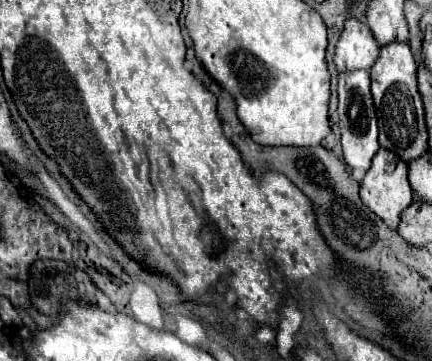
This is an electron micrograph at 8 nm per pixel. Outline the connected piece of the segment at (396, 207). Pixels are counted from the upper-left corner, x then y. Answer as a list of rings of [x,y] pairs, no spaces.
[[[379,150],[373,158],[371,170],[365,174],[363,182],[361,182],[361,192],[359,192],[363,204],[373,210],[387,226],[389,230],[397,230],[401,224],[401,212],[413,202],[413,192],[407,180],[407,166],[403,166],[403,162],[399,162],[399,158],[395,158],[395,154],[387,154],[387,150]]]

